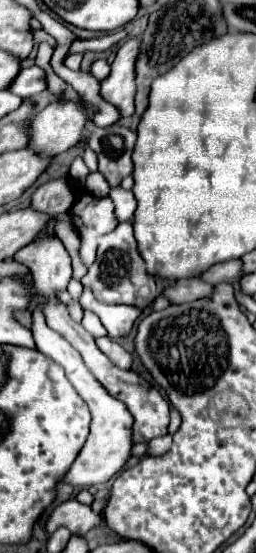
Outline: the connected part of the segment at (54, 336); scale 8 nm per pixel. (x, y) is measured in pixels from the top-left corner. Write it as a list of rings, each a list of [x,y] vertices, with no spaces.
[[[34,309],[34,341],[36,341],[36,349],[42,351],[44,355],[52,357],[58,365],[64,367],[68,381],[74,385],[74,389],[78,391],[78,395],[86,401],[86,405],[90,407],[92,413],[92,423],[90,423],[90,435],[82,447],[82,451],[78,453],[74,465],[70,467],[68,475],[64,477],[64,483],[72,485],[72,487],[82,487],[82,485],[98,485],[98,483],[106,483],[110,477],[114,477],[130,459],[130,451],[132,451],[132,423],[134,417],[130,415],[128,407],[114,399],[102,385],[100,381],[96,381],[96,377],[88,371],[88,367],[84,365],[80,353],[68,345],[56,331],[52,331],[46,321],[42,319],[42,309]]]

